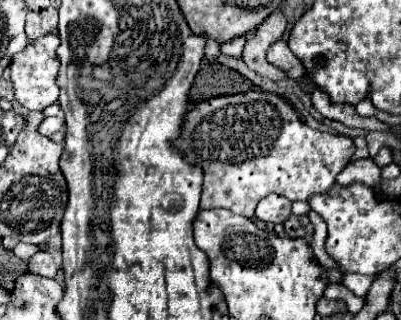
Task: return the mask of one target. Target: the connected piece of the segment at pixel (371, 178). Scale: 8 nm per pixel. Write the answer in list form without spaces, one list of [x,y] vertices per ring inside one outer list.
[[[371,158],[351,161],[347,168],[337,176],[339,186],[351,186],[353,182],[361,182],[365,186],[375,187],[381,181],[381,169]]]

